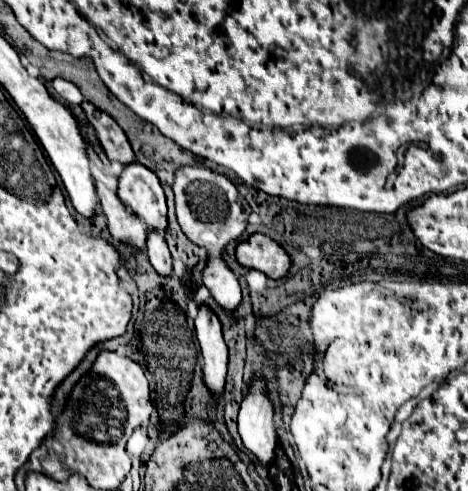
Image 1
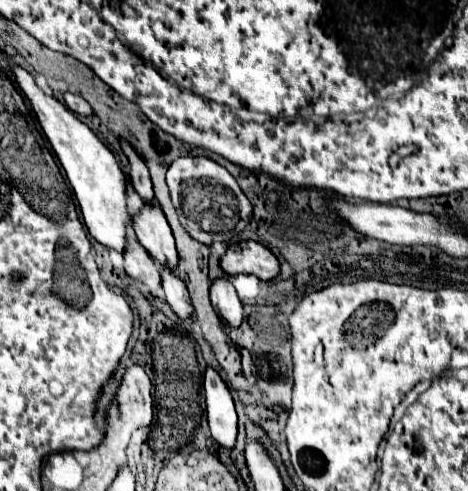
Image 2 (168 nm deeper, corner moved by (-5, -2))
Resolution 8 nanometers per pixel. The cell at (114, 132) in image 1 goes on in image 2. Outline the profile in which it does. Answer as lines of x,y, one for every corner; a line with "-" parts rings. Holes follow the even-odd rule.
120,140
120,144
122,144
124,154
130,160
130,182
134,186
134,190
140,194
142,202
146,202
146,204
154,202
154,190
152,190
150,174
148,174
148,168
146,168
144,160
134,152
134,148
126,140

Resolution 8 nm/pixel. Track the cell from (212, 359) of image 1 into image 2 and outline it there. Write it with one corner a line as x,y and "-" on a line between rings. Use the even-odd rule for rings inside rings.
206,368
204,390
206,390
206,416
208,416
210,436
220,448
230,452
236,446
236,434
238,434
236,420
238,418
236,418
230,390
214,368

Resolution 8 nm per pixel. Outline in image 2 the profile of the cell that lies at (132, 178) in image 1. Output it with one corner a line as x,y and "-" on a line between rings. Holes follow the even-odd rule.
156,202
144,204
142,214
134,218
134,232
138,236
138,242
144,246
144,250
158,260
164,268
176,270
178,266
178,252
174,246
172,230

